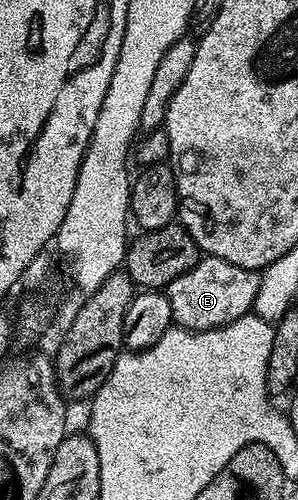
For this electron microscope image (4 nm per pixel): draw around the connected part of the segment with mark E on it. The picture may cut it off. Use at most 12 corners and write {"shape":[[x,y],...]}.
{"shape":[[201,257],[166,288],[172,321],[213,330],[252,310],[257,271]]}

